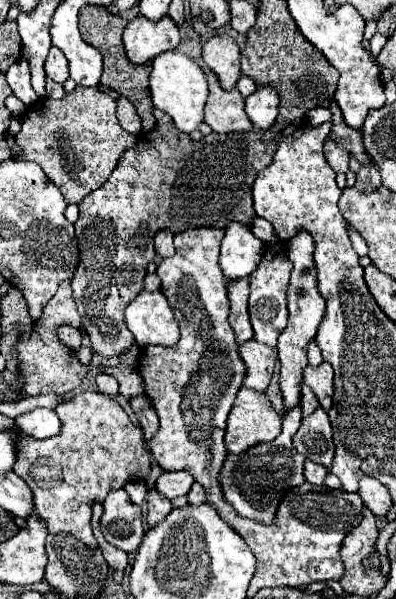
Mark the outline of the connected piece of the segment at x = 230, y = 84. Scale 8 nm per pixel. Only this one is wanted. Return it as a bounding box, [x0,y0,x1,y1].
[203,34,241,90]

